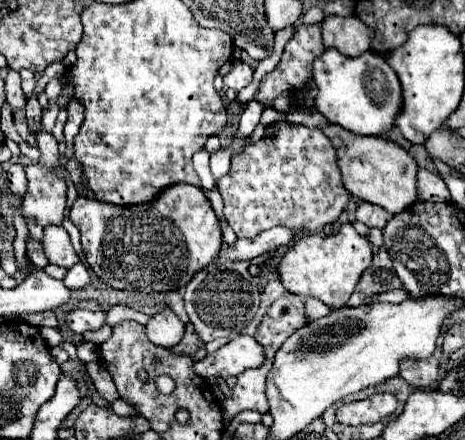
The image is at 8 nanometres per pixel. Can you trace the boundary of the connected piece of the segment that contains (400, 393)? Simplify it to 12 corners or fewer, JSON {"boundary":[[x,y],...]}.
{"boundary":[[400,376],[386,380],[388,392],[398,398],[396,414],[404,408],[408,396],[414,392]]}

